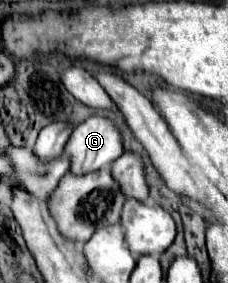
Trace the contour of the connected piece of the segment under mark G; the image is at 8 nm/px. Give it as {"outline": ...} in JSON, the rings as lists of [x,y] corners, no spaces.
{"outline":[[[90,116],[74,128],[64,152],[72,160],[72,174],[96,172],[124,152],[124,136],[110,118]]]}

